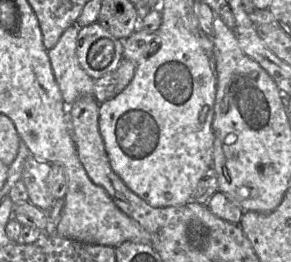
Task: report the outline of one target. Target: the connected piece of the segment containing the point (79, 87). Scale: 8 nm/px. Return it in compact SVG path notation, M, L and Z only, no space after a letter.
M78 24L70 26L61 36L56 46L48 51L55 80L60 88L63 99L71 106L77 99L85 95L93 95L95 80L80 66L76 49L80 27Z

